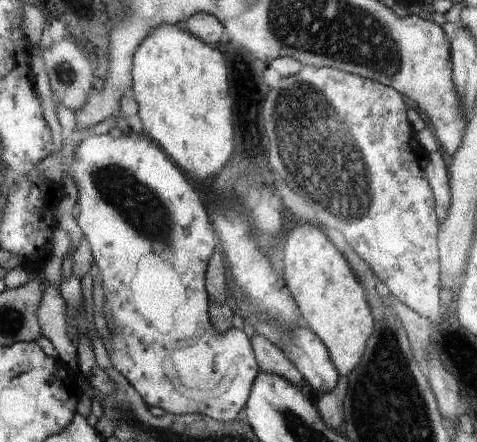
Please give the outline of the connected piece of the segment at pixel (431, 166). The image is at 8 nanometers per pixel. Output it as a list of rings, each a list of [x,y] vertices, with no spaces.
[[[438,151],[427,153],[427,156],[428,164],[425,171],[436,202],[437,225],[440,226],[450,208],[449,170]]]

